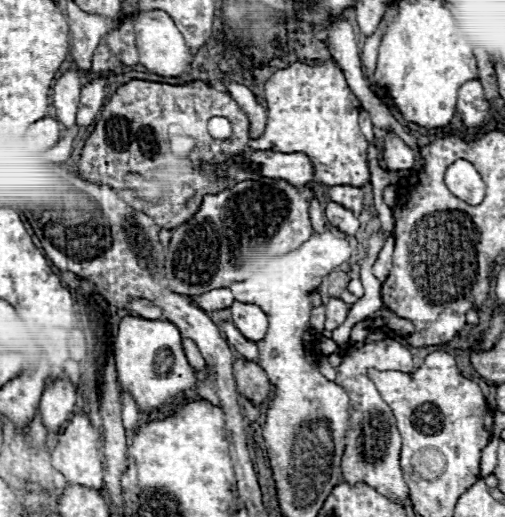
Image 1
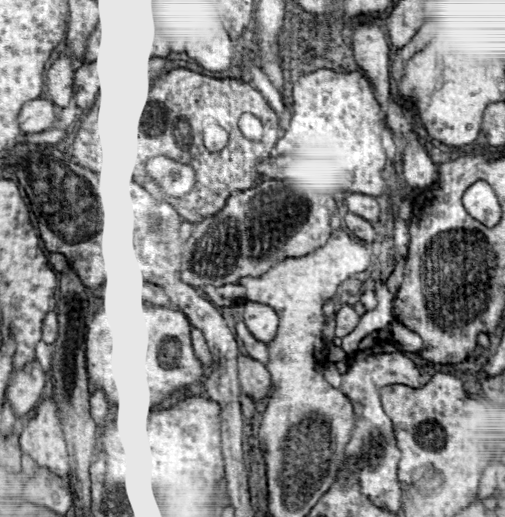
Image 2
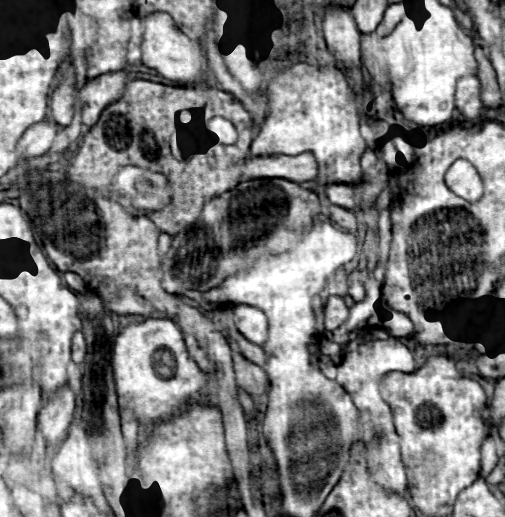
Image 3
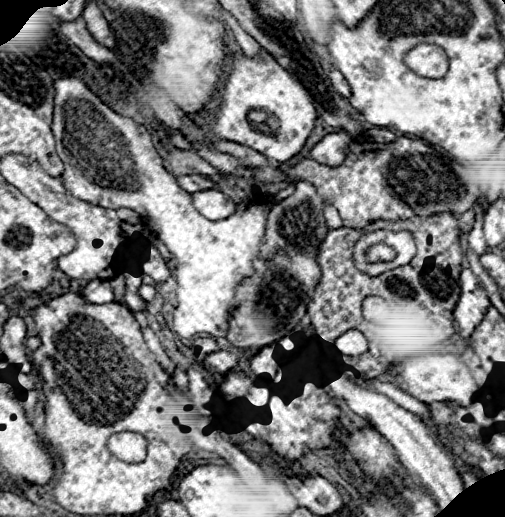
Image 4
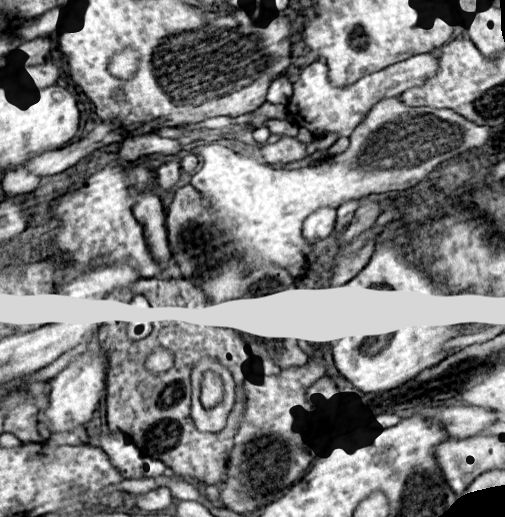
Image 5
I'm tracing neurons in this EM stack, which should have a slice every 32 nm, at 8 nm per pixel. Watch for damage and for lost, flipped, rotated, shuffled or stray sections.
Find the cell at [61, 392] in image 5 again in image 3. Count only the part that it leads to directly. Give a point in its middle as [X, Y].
[166, 48]

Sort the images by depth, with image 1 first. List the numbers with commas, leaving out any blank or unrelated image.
1, 2, 3, 4, 5

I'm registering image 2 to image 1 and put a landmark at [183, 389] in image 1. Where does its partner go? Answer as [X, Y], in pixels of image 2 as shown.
[184, 381]

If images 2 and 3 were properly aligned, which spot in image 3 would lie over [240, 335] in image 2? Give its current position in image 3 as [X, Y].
[232, 338]

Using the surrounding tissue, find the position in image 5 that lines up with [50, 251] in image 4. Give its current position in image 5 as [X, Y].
[335, 60]

